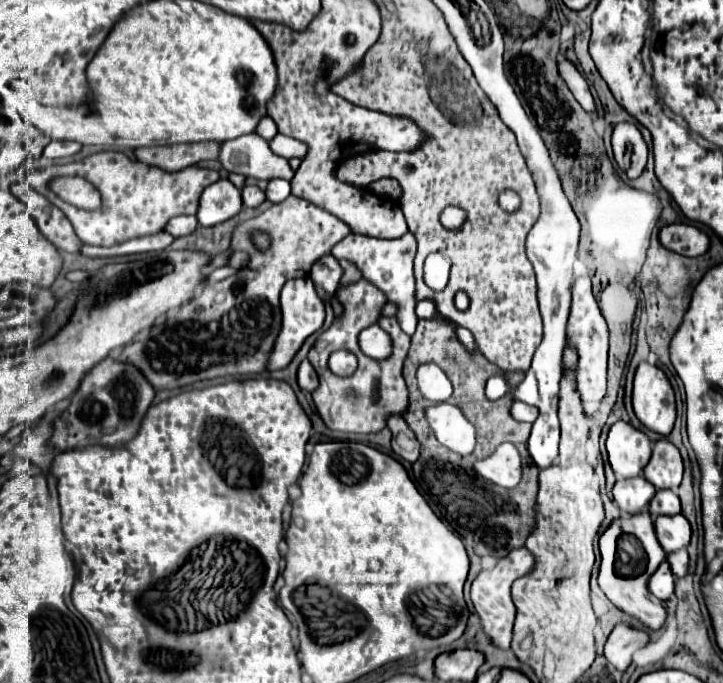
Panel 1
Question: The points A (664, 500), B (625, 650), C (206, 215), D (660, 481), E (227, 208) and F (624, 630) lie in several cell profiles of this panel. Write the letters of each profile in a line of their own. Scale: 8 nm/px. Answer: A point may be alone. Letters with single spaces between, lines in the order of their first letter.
A
B F
C E
D

